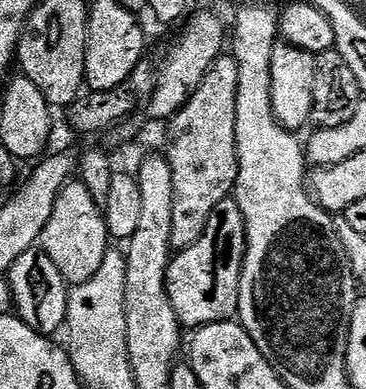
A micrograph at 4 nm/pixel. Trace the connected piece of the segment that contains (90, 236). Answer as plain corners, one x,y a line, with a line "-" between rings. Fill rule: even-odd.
80,182
66,184
63,191
55,198
55,210
51,210
51,218
47,218
47,226
43,226
39,241
40,251
55,262
55,270
65,279
66,285
76,286
95,278
99,266
103,266
103,258
111,251
111,237
105,225
105,213
102,205
87,190
87,186

